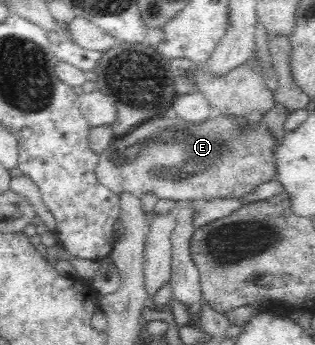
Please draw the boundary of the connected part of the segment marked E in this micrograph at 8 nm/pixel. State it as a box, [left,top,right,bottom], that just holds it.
[96,115,277,204]

